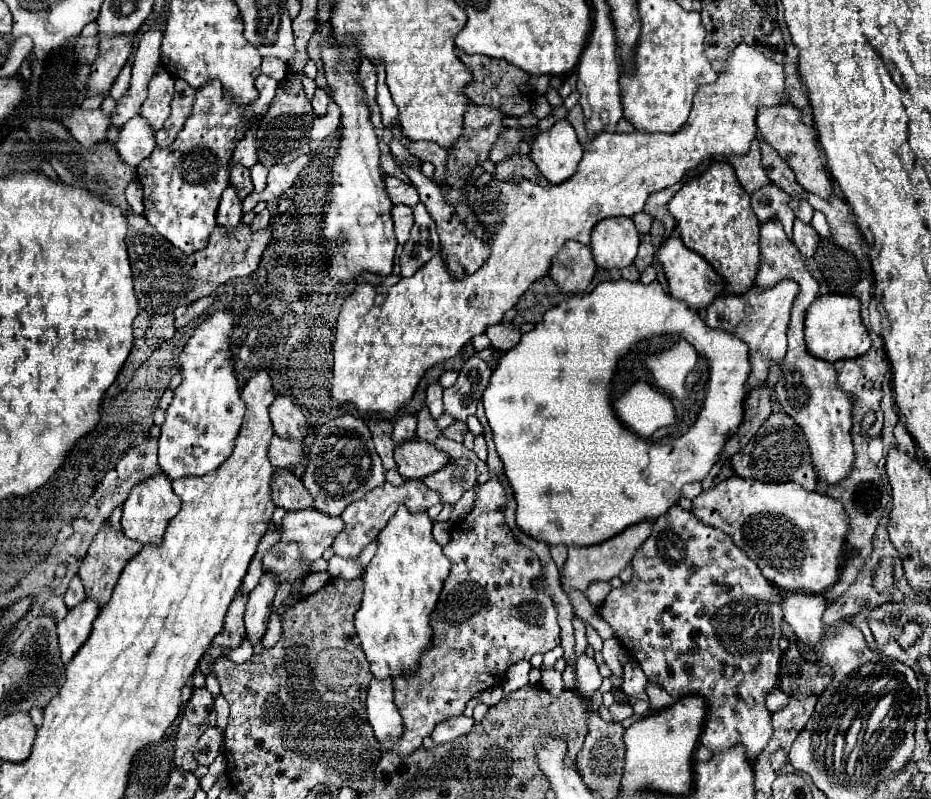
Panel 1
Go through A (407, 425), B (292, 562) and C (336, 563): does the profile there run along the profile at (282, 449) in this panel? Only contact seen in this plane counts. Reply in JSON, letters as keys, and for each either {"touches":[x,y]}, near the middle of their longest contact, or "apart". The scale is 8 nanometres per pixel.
{"A":"apart","B":"apart","C":"apart"}

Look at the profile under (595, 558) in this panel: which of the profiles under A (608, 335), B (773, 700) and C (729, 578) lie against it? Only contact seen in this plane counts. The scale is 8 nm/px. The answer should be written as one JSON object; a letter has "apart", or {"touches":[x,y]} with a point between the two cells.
{"A":{"touches":[612,536]},"B":"apart","C":{"touches":[643,542]}}

